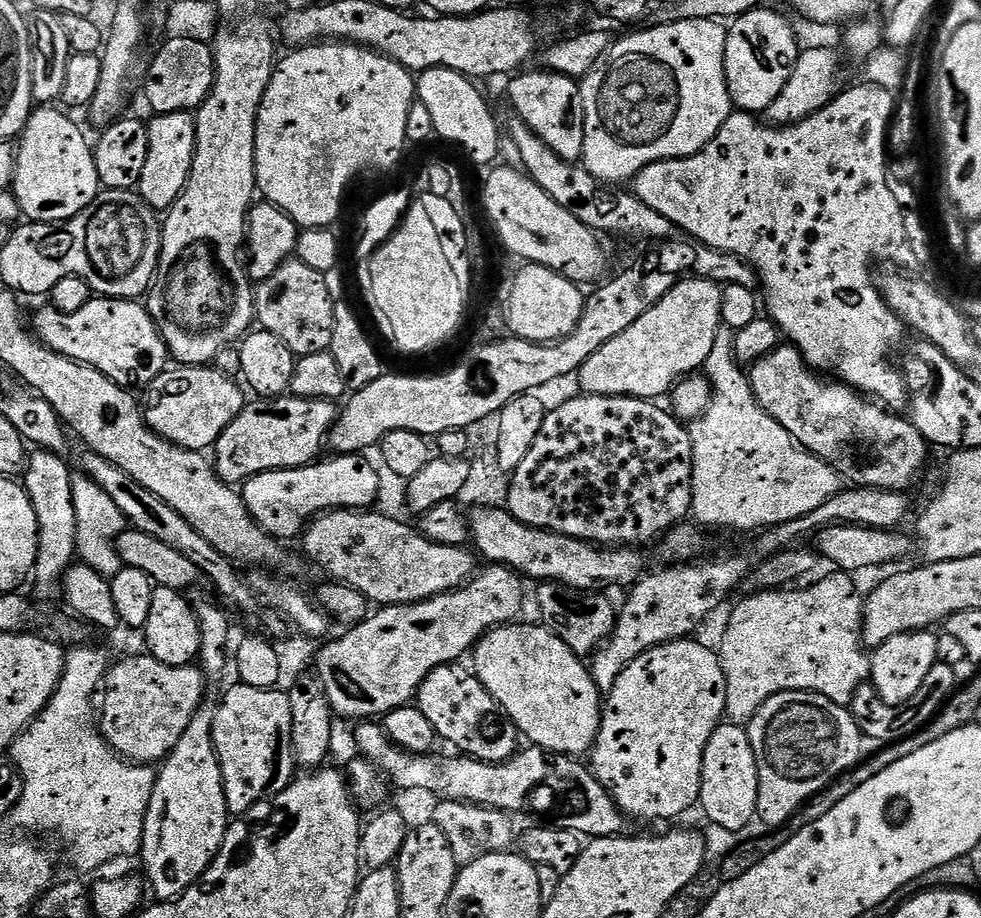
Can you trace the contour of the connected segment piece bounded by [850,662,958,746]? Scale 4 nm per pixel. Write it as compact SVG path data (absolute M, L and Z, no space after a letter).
M937 663L926 674L926 680L918 686L918 692L905 704L899 706L895 704L884 704L882 698L876 695L871 683L860 684L852 695L850 711L861 733L872 740L881 740L881 745L887 746L897 740L903 740L905 736L911 736L917 728L928 723L941 708L944 707L945 700L956 691L958 681L956 681L957 669L951 664Z

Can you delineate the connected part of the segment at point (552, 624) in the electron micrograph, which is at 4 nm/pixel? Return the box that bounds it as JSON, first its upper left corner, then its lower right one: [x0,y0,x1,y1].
[536,582,617,657]

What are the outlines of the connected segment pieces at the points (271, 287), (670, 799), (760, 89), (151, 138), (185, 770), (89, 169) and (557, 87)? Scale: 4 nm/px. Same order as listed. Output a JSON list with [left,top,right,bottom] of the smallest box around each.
[[254,258,334,357],[590,638,726,820],[724,6,801,114],[138,112,194,210],[138,710,230,901],[10,106,102,224],[507,71,584,162]]

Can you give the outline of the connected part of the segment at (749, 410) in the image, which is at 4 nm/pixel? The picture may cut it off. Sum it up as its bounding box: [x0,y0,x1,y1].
[688,327,842,532]

